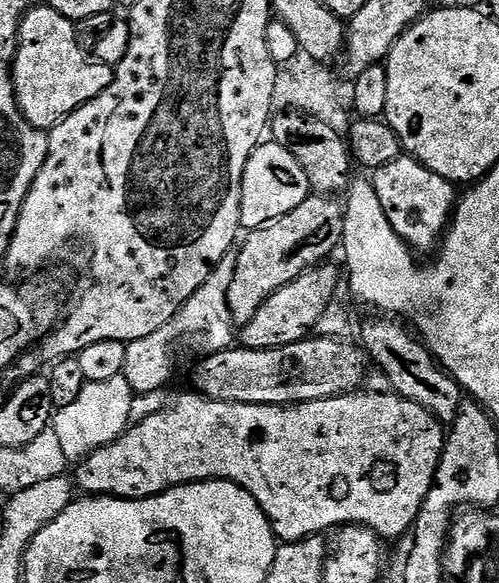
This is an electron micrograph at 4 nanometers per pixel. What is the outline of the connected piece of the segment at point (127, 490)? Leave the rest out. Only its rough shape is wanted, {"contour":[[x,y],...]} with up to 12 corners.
{"contour":[[360,389],[190,393],[74,469],[91,497],[244,487],[276,540],[410,532],[445,427]]}

